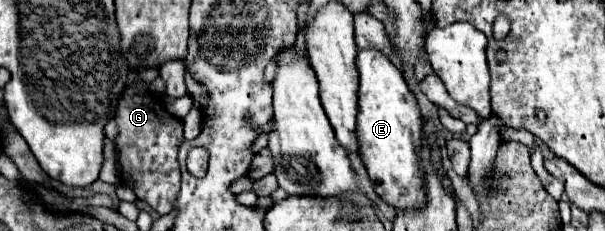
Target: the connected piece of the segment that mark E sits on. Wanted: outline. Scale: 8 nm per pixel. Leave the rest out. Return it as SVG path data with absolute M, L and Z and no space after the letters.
M358 49L358 147L374 191L392 207L422 203L422 171L418 171L418 143L422 143L422 115L416 97L406 87L402 71L378 49Z

